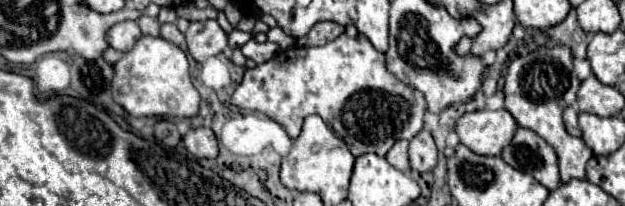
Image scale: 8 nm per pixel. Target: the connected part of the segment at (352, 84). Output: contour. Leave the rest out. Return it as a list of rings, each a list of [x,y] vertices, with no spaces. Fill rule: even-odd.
[[[341,34],[325,46],[299,46],[277,52],[275,58],[253,70],[245,70],[231,104],[263,112],[279,122],[291,138],[301,134],[307,116],[319,114],[349,146],[355,158],[369,152],[385,156],[397,140],[411,140],[423,128],[423,116],[427,112],[425,98],[387,72],[385,54],[377,52],[363,34],[359,38]]]

